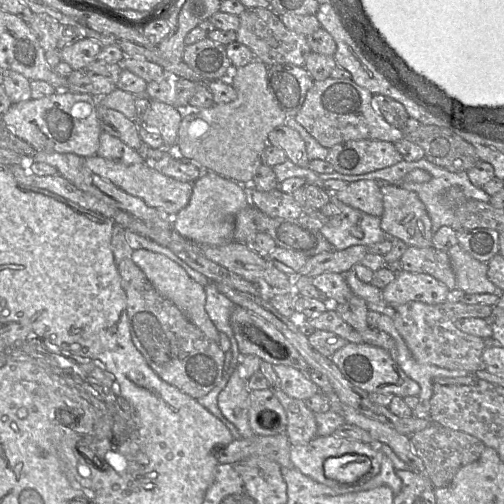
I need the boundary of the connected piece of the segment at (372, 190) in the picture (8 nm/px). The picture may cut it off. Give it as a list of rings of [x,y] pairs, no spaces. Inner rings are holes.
[[[358,180],[337,191],[335,196],[352,208],[375,217],[381,217],[383,214],[381,185],[381,182],[375,180]]]

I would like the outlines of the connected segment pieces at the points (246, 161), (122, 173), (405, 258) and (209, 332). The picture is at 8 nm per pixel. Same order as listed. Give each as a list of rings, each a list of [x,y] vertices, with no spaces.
[[[254,59],[245,66],[232,68],[228,78],[237,92],[237,98],[210,108],[187,108],[176,145],[167,149],[174,157],[197,163],[204,171],[249,186],[256,169],[262,164],[260,156],[268,145],[269,133],[284,124],[286,115],[269,89],[268,66],[263,62]]]
[[[98,155],[85,158],[86,166],[101,178],[113,183],[126,193],[139,197],[148,206],[154,207],[168,217],[175,216],[187,206],[193,191],[193,183],[182,182],[159,172],[153,164],[124,164],[120,161],[110,160]]]
[[[410,246],[400,258],[400,262],[404,271],[429,274],[445,284],[450,291],[457,288],[447,251],[433,246]]]
[[[135,249],[131,257],[159,294],[172,301],[190,322],[209,339],[219,344],[220,332],[205,310],[206,292],[202,285],[194,281],[179,264],[161,253],[147,249]]]

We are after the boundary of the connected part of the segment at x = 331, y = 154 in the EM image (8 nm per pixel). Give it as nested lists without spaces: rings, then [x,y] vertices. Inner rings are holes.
[[[358,140],[331,147],[325,160],[337,173],[361,175],[393,166],[403,158],[394,143],[382,140]]]

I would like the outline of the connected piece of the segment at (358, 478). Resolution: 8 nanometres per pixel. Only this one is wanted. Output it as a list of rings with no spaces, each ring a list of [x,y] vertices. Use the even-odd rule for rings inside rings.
[[[344,454],[331,457],[325,462],[325,474],[342,485],[365,482],[364,477],[371,470],[371,460],[365,455]]]

